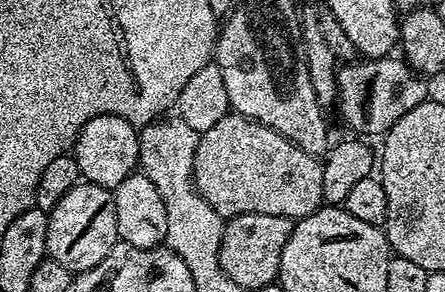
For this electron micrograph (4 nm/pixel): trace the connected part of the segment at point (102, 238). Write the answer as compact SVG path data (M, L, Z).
M79 182L48 210L46 255L70 272L77 274L92 270L92 266L101 262L104 254L108 254L108 250L112 250L119 240L114 194L109 188Z

